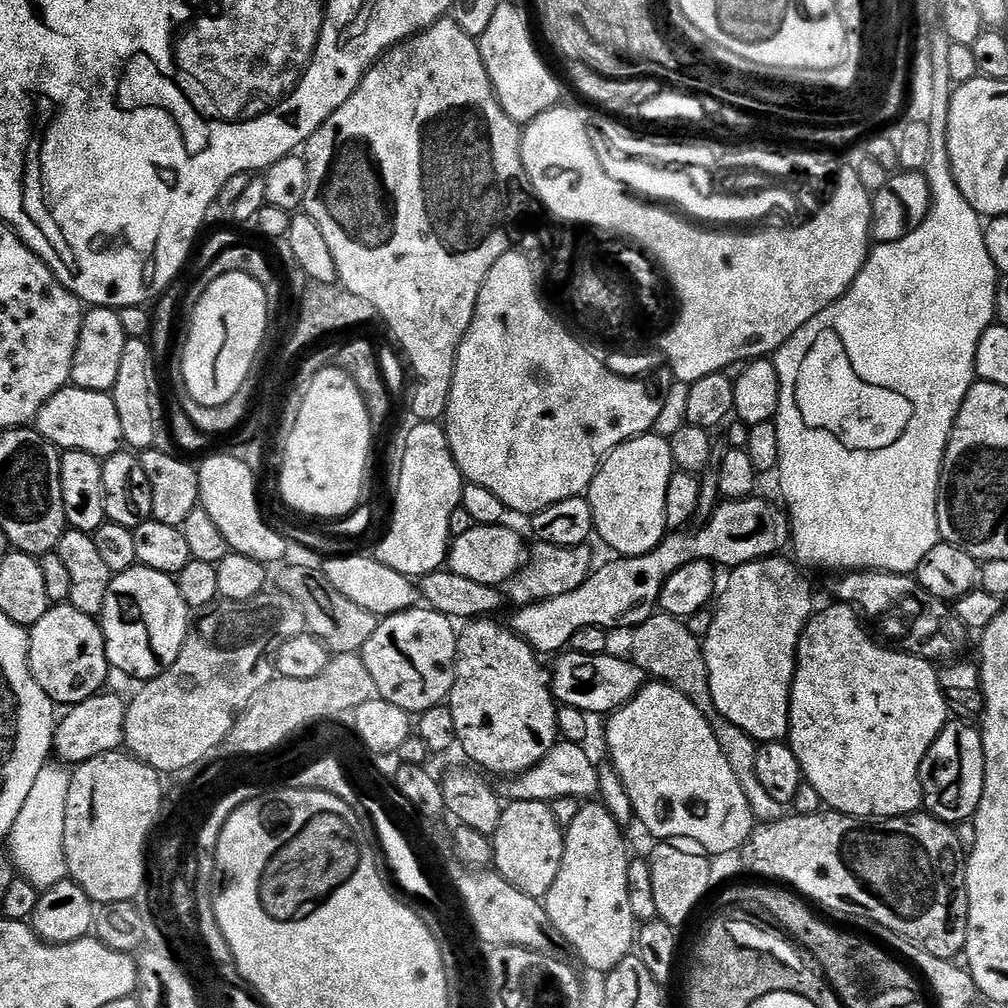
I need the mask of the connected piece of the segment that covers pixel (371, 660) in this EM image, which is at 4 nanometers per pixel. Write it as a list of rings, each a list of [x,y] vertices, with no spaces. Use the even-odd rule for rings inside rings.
[[[429,606],[408,608],[393,616],[383,617],[377,623],[370,642],[362,649],[366,670],[374,678],[374,686],[379,699],[390,702],[410,714],[423,714],[431,708],[439,708],[447,701],[456,681],[456,641],[458,628],[447,616]]]

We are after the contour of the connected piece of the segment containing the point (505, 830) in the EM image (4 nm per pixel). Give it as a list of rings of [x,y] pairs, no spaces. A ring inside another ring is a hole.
[[[514,800],[505,803],[503,810],[504,818],[498,822],[498,830],[490,836],[495,871],[506,878],[506,882],[518,886],[522,894],[543,898],[548,895],[550,886],[554,886],[562,866],[565,829],[560,827],[558,818],[554,818],[551,803],[542,800]]]

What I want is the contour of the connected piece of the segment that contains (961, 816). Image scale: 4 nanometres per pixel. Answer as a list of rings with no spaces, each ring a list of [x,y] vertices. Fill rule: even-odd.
[[[945,724],[920,767],[920,788],[924,792],[923,807],[931,815],[953,826],[971,821],[982,798],[984,751],[980,733],[979,727],[971,728],[968,724]]]

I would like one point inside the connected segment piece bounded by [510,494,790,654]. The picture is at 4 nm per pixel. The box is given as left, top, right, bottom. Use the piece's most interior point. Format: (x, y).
(624, 593)

